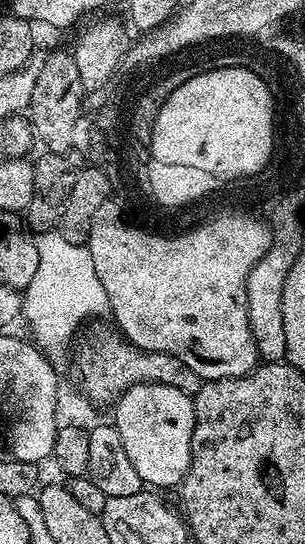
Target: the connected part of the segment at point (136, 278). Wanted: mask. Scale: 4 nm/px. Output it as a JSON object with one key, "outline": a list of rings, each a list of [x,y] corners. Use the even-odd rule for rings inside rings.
{"outline":[[[217,215],[201,233],[192,233],[189,238],[181,241],[157,241],[148,236],[146,232],[127,233],[127,235],[93,233],[93,248],[89,250],[89,254],[91,263],[95,263],[95,275],[99,275],[99,283],[103,283],[103,291],[109,300],[108,312],[113,313],[114,319],[117,320],[116,328],[124,340],[130,341],[138,349],[150,355],[159,353],[175,355],[175,359],[183,359],[183,363],[187,363],[187,367],[191,367],[191,371],[195,371],[195,375],[199,375],[205,381],[218,381],[228,377],[247,375],[253,372],[259,364],[255,339],[251,335],[251,323],[247,319],[247,279],[251,275],[251,267],[255,267],[255,263],[259,259],[263,259],[263,255],[271,247],[272,242],[273,231],[268,225],[249,221],[244,217],[222,220]]]}

